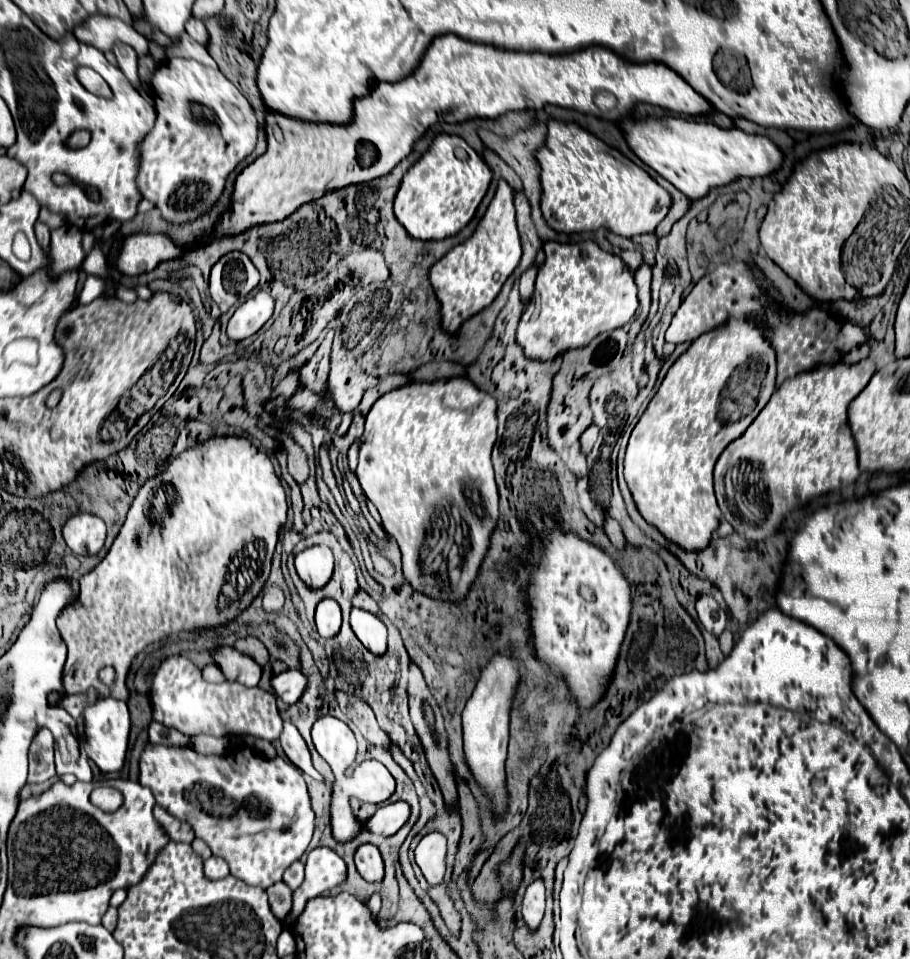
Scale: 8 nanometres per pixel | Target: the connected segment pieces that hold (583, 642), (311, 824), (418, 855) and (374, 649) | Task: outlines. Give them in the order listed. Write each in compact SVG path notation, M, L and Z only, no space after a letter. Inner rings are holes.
M551 529L539 567L527 585L537 657L567 681L573 697L591 707L601 699L629 625L631 583L599 547L577 535Z
M145 743L139 759L139 783L151 789L155 803L169 815L189 823L195 837L203 839L213 855L223 857L229 865L229 873L247 885L269 887L281 881L283 871L307 851L307 845L315 829L315 813L309 803L307 785L301 771L275 755L271 759L241 747L231 751L227 757L207 757L195 753L191 747L167 747Z
M435 831L425 835L415 849L415 861L421 867L431 887L441 885L445 877L445 869L447 869L445 857L447 857L447 841L441 833L435 833Z
M351 609L351 629L357 639L373 655L383 655L387 651L387 627L363 609Z

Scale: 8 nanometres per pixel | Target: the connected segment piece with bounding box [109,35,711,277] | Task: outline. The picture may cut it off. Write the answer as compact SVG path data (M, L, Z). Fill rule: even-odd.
M441 35L429 45L419 67L409 77L399 83L377 83L369 97L357 99L351 125L307 123L279 113L267 113L267 151L237 175L229 209L219 217L211 235L203 235L187 247L163 233L125 235L117 251L119 255L111 257L109 263L123 275L143 275L163 261L181 257L189 247L201 247L215 239L243 233L255 225L281 221L305 203L317 201L323 193L383 177L413 151L415 141L419 141L437 121L449 119L449 123L461 123L469 119L495 119L509 111L541 111L545 105L609 119L615 117L615 111L617 117L627 115L633 101L687 115L701 115L711 109L711 105L707 105L707 101L669 67L661 63L627 63L607 47L587 47L565 55L519 53L471 43L457 35ZM601 91L615 95L617 105L613 111L599 111L595 105L595 95ZM361 143L375 145L379 153L377 161L369 167L359 165L357 149Z

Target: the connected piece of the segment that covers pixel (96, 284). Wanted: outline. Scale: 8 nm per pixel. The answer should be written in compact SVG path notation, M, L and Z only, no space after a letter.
M87 277L87 281L85 281L85 287L83 287L83 291L81 291L81 295L79 295L79 303L81 305L89 305L91 301L95 301L99 295L103 295L103 291L105 291L105 285L99 281L99 277Z

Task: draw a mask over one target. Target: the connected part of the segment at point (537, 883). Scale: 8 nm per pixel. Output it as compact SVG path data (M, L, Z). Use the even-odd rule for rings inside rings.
M535 879L527 887L523 903L521 903L523 919L531 931L535 931L539 927L539 923L543 919L543 911L545 911L545 885L543 885L543 879Z

